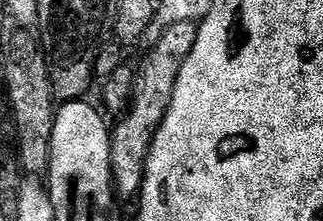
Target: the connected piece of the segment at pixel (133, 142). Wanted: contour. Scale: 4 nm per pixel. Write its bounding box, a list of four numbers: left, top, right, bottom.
[111,22,199,201]

